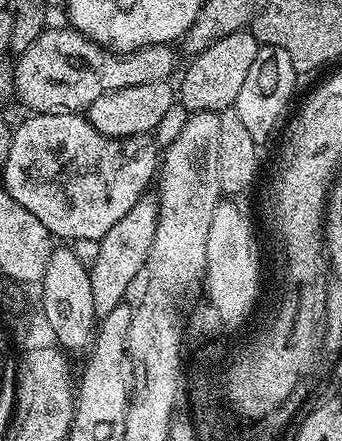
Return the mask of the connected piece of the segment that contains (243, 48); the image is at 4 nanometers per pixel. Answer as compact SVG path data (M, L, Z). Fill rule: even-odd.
M246 29L241 32L231 32L224 39L219 39L217 43L211 44L205 52L196 54L181 85L177 87L180 104L183 103L187 111L191 113L201 110L220 113L224 109L232 108L260 47L255 36Z

